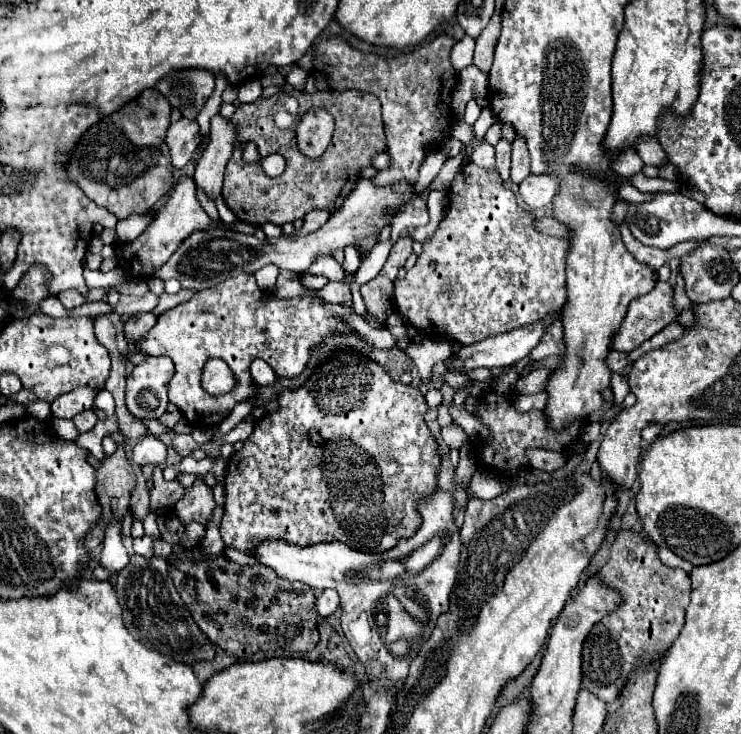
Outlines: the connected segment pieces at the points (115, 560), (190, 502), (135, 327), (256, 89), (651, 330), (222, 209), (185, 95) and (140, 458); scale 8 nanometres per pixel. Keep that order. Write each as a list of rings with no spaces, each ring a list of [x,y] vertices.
[[[115,523],[115,525],[109,525],[107,533],[105,533],[101,565],[111,569],[111,571],[123,569],[125,563],[129,563],[129,555],[127,555],[127,549],[123,547],[123,543],[121,543],[121,533],[119,531],[121,531],[121,525]]]
[[[197,477],[195,485],[187,489],[187,493],[183,495],[183,499],[175,505],[175,515],[181,519],[181,523],[191,523],[191,521],[199,521],[203,525],[207,525],[207,521],[213,515],[213,491],[211,487],[205,485],[203,477]]]
[[[137,313],[129,323],[123,325],[125,341],[133,347],[133,343],[137,343],[137,339],[143,339],[153,329],[155,323],[157,323],[157,317],[153,313]]]
[[[251,81],[242,84],[239,88],[239,100],[241,103],[251,103],[256,101],[262,94],[263,87],[259,81]]]
[[[657,281],[653,291],[629,303],[627,315],[613,335],[613,349],[625,353],[637,349],[643,341],[651,339],[663,327],[673,323],[677,315],[679,313],[673,307],[673,287]]]
[[[221,195],[217,197],[215,205],[217,205],[217,209],[219,209],[219,217],[221,217],[221,221],[223,221],[223,223],[227,223],[227,225],[229,225],[229,223],[237,221],[237,217],[235,217],[235,215],[233,215],[233,211],[225,205],[225,199],[223,199]]]
[[[203,69],[173,71],[167,79],[157,83],[157,91],[165,95],[171,107],[179,109],[183,117],[195,121],[197,113],[203,109],[205,101],[215,89],[215,77]]]
[[[145,435],[133,449],[133,463],[145,467],[149,463],[163,463],[167,457],[167,445],[153,435]]]

